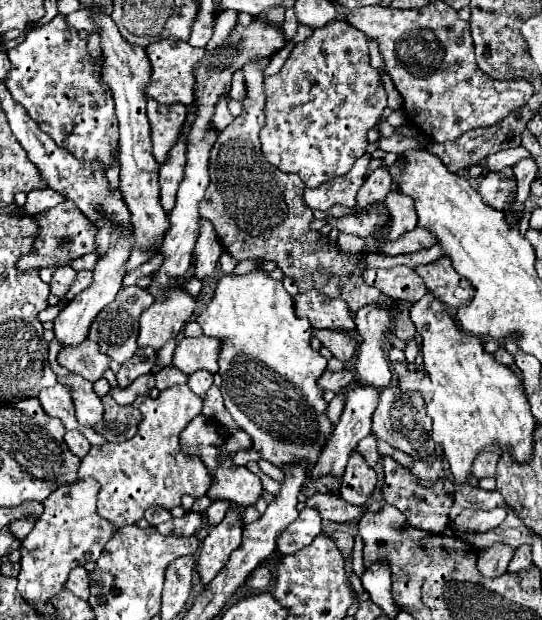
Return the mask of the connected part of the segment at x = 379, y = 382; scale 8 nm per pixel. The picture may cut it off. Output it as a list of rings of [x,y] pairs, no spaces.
[[[360,308],[354,318],[356,330],[362,336],[362,344],[356,356],[356,378],[362,384],[374,388],[384,388],[390,384],[392,372],[384,356],[384,346],[388,344],[384,330],[388,330],[394,314],[394,308],[390,308],[390,312],[378,312],[378,308]]]

